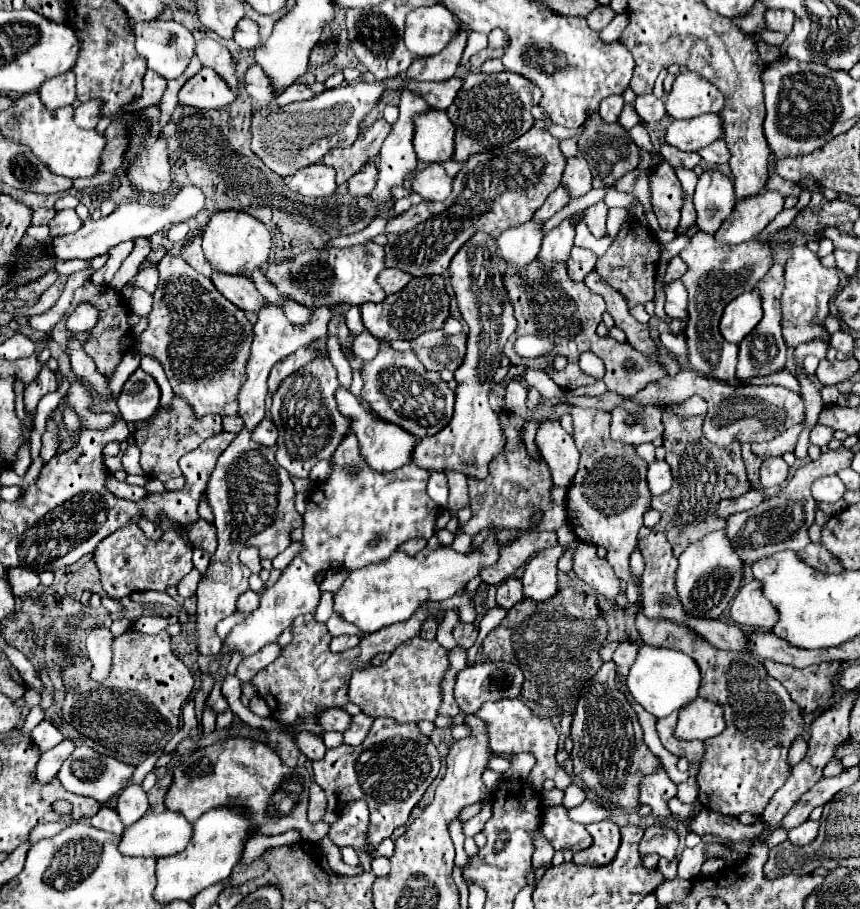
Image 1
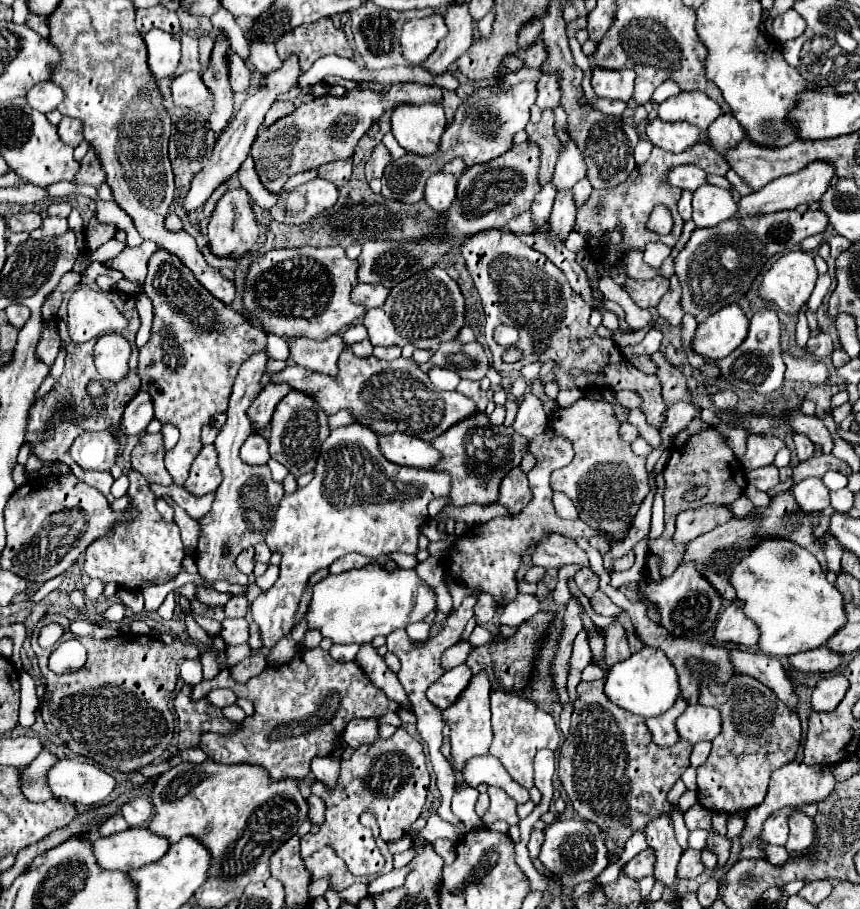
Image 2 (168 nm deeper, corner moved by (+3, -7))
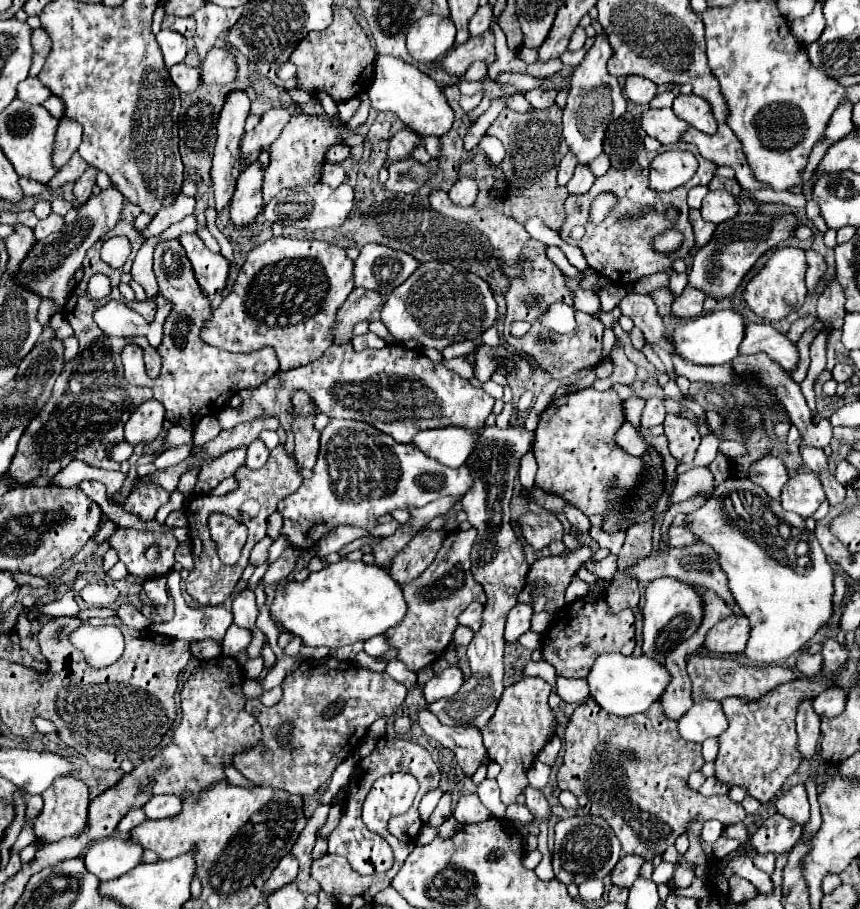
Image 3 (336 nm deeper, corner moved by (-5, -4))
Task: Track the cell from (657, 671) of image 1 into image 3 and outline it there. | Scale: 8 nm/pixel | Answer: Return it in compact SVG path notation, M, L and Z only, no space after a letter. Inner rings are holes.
M607 652L601 654L587 674L589 684L589 696L605 708L609 714L617 716L631 716L645 712L655 700L661 698L665 692L665 684L669 684L671 676L665 670L665 666L657 664L649 656L623 656L619 652Z

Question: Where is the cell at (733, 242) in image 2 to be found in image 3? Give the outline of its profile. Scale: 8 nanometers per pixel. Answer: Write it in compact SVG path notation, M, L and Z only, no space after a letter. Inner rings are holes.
M739 214L723 224L717 226L713 240L699 248L693 256L693 268L689 274L689 284L693 288L703 290L707 296L713 298L725 298L733 296L735 288L743 280L743 276L751 270L751 266L763 256L767 250L781 244L781 240L787 240L789 234L793 234L795 226L799 224L799 218L795 216L781 216L773 218L769 214Z

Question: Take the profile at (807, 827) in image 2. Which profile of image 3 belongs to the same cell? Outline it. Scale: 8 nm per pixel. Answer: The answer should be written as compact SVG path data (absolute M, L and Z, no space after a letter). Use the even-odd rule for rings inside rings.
M803 784L793 786L791 790L779 794L775 798L775 806L777 812L801 826L805 826L809 822L809 802L807 802L807 792Z

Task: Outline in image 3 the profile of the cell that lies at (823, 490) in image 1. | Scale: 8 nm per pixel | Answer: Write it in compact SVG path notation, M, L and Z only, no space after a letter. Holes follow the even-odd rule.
M801 470L789 478L779 500L785 510L795 512L801 518L809 518L825 500L825 492L817 474Z

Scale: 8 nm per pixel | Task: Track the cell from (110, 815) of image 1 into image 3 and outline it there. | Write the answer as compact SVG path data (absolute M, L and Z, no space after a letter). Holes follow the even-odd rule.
M133 810L133 812L127 812L127 816L121 820L121 824L117 826L117 832L119 834L129 834L135 826L143 824L147 820L145 812L143 810Z

